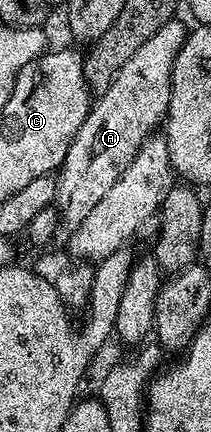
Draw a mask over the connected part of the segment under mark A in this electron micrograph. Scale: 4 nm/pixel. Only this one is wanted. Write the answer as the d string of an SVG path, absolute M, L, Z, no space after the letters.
M180 19L168 20L155 35L144 41L144 45L140 45L140 49L136 49L136 53L132 53L124 69L116 73L116 81L108 85L104 94L97 96L84 125L80 125L56 172L56 208L63 236L73 235L80 221L92 213L104 193L120 181L120 173L128 169L142 142L163 126L166 113L170 110L170 78L174 62L188 34L188 27Z

